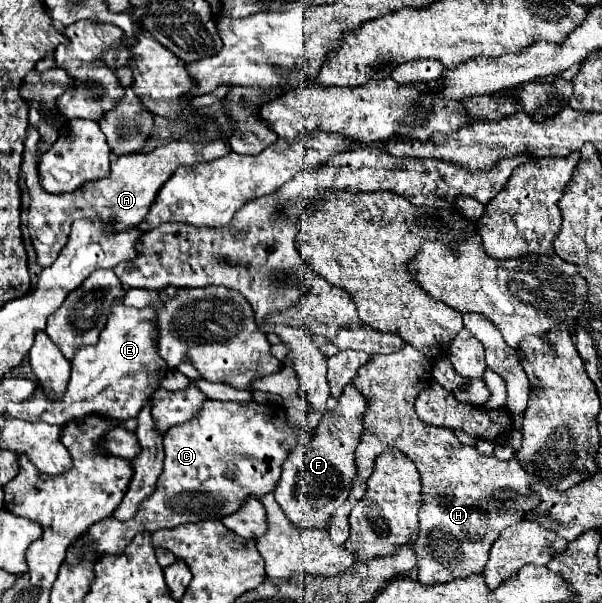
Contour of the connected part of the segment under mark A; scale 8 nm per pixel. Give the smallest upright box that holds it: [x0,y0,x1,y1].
[22,127,228,267]

